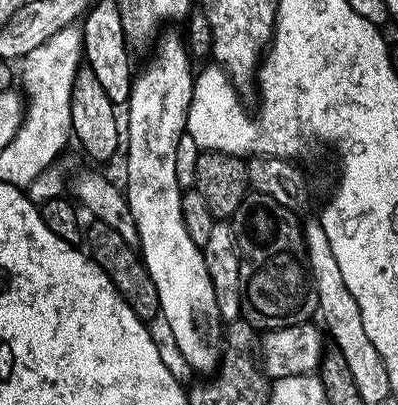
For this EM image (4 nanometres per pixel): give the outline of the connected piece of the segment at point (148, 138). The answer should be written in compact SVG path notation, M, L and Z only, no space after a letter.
M164 32L160 38L159 44L161 43L161 49L154 55L153 61L149 62L140 73L138 70L137 76L132 80L131 96L125 104L125 111L127 111L127 121L125 117L125 153L127 149L127 185L125 184L125 192L127 194L127 202L129 203L129 211L133 211L133 223L137 223L137 235L139 236L138 252L141 254L142 263L149 271L149 275L159 292L159 312L162 320L167 320L167 325L171 328L171 337L175 340L175 345L179 348L180 355L197 372L203 373L199 375L211 375L219 367L225 322L221 314L217 311L217 295L213 295L213 279L209 279L209 267L205 267L202 248L197 243L193 243L193 239L189 237L189 231L185 229L185 219L181 215L181 199L183 198L184 190L180 189L177 183L177 143L185 136L185 130L187 129L187 113L191 109L195 73L193 72L193 68L191 69L193 58L187 51L186 40L180 34L178 37L175 33L166 33Z

